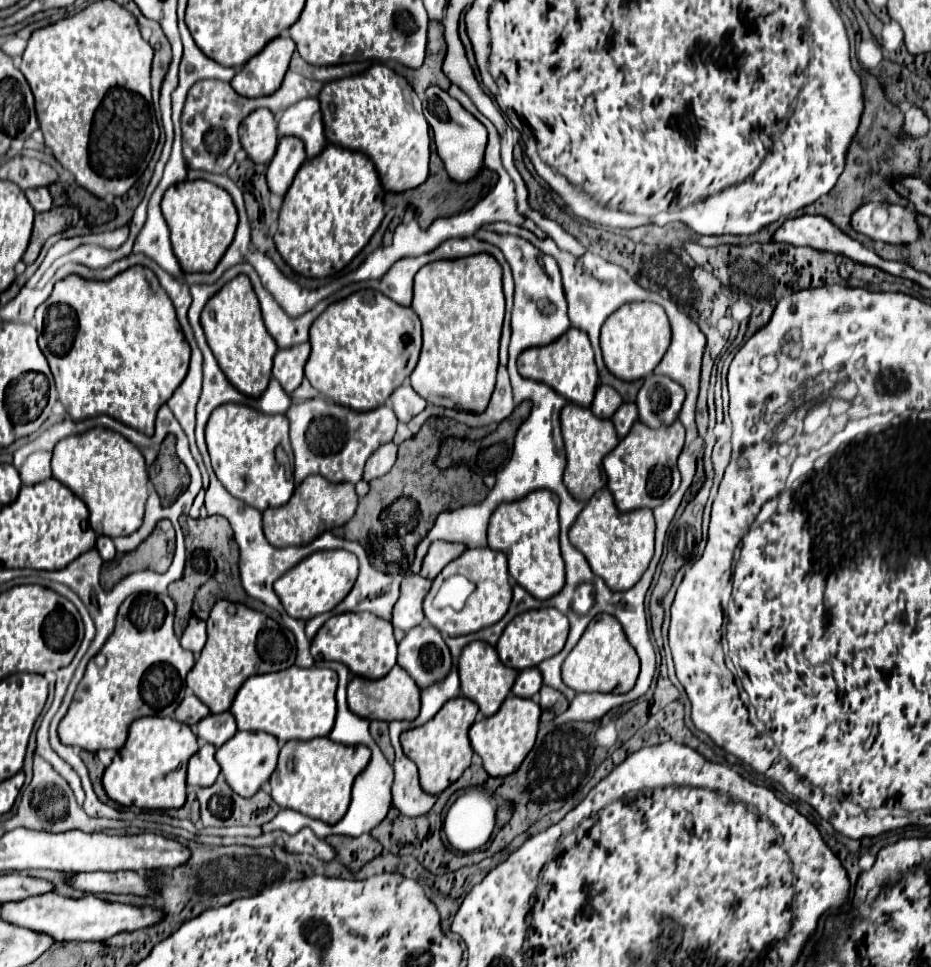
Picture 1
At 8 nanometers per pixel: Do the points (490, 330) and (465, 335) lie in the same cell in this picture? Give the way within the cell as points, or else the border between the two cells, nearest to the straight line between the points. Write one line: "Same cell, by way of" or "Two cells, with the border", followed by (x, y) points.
Same cell, by way of (492, 332)

